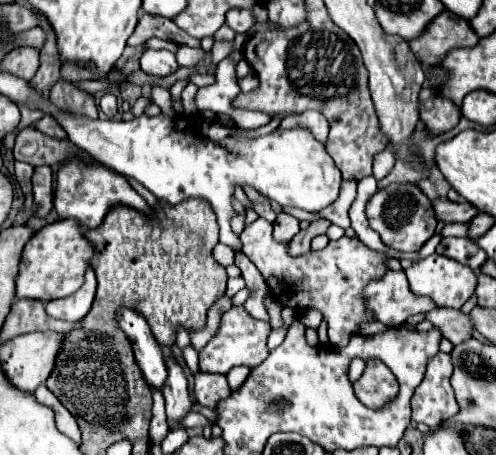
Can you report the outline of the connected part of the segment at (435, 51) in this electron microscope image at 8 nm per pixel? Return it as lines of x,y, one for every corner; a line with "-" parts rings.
448,10
440,12
418,38
408,40
416,60
424,66
436,66
448,50
476,46
478,36
464,18
452,16

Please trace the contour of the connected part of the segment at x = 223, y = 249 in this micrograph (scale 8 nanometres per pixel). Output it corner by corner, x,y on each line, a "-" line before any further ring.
218,242
216,248
214,248
214,258
216,258
222,266
230,266
230,264
234,264
234,250
232,250
230,246

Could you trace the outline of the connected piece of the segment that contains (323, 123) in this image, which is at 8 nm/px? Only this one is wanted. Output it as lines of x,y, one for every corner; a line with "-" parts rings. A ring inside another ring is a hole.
308,110
308,112
302,112
300,114
300,122
295,118
286,118
282,120
282,128
295,128
297,126
304,126
308,132
312,132
314,134
314,138
318,140
318,142
326,142
326,136
328,136
328,130
330,130
330,126
328,126
328,120
320,114
320,112
314,112
314,110
-
290,120
294,120
294,123

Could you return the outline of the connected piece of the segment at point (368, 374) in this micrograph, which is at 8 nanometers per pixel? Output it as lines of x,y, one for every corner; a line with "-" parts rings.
370,358
362,376
354,382
354,394
364,406
380,408
398,394
396,376
382,360

